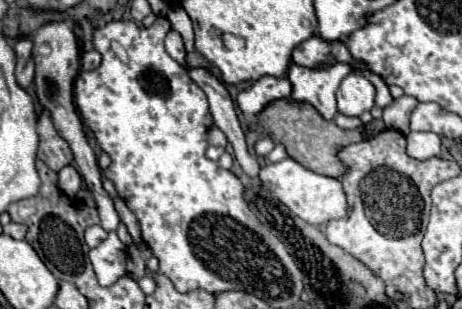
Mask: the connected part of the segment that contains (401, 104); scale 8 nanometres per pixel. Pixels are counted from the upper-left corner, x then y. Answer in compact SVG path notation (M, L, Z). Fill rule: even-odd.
M412 96L396 98L390 106L384 108L384 124L386 124L386 128L398 130L398 132L402 132L406 136L410 132L410 128L408 128L410 114L416 108L416 104L418 104L418 100L412 98Z

